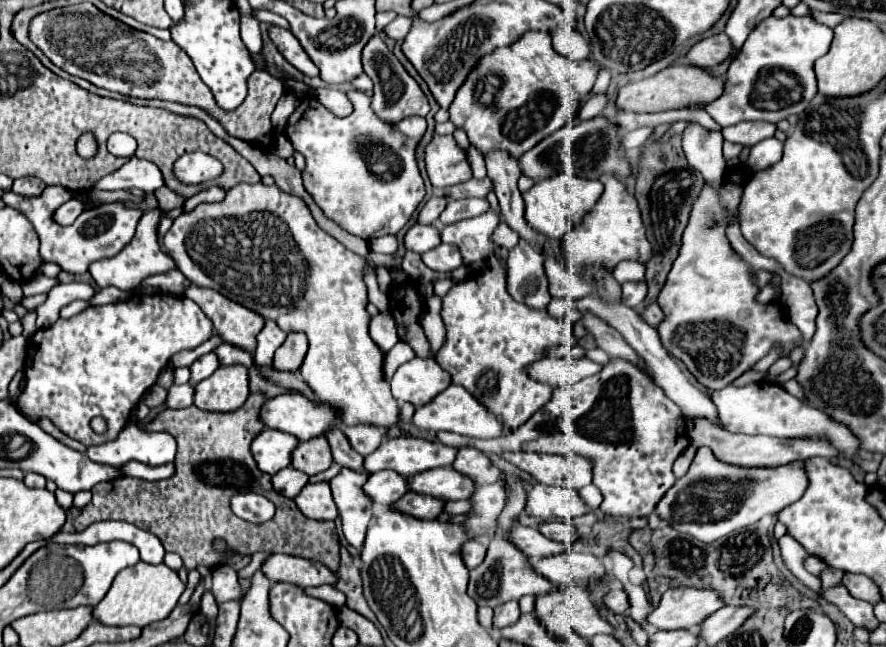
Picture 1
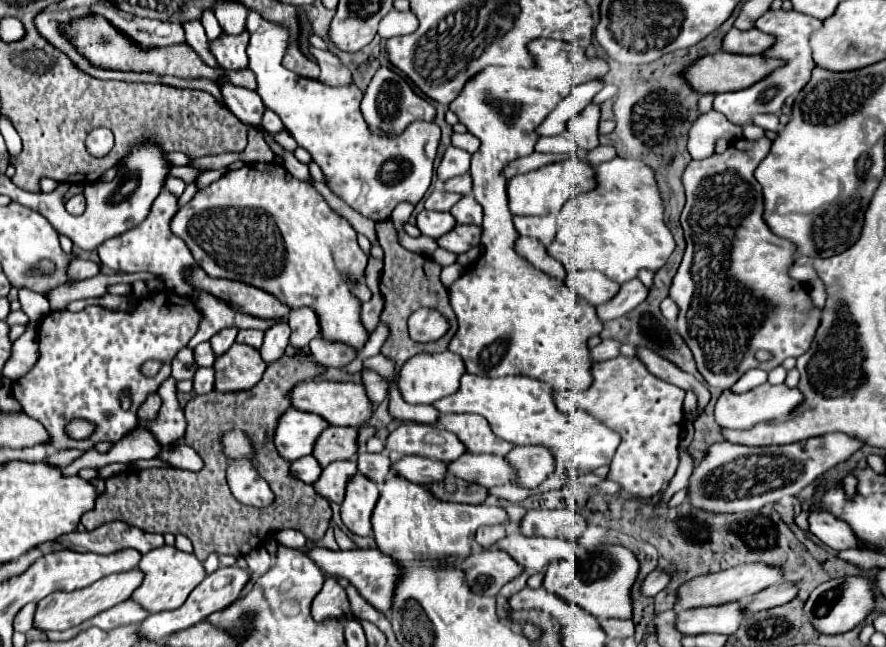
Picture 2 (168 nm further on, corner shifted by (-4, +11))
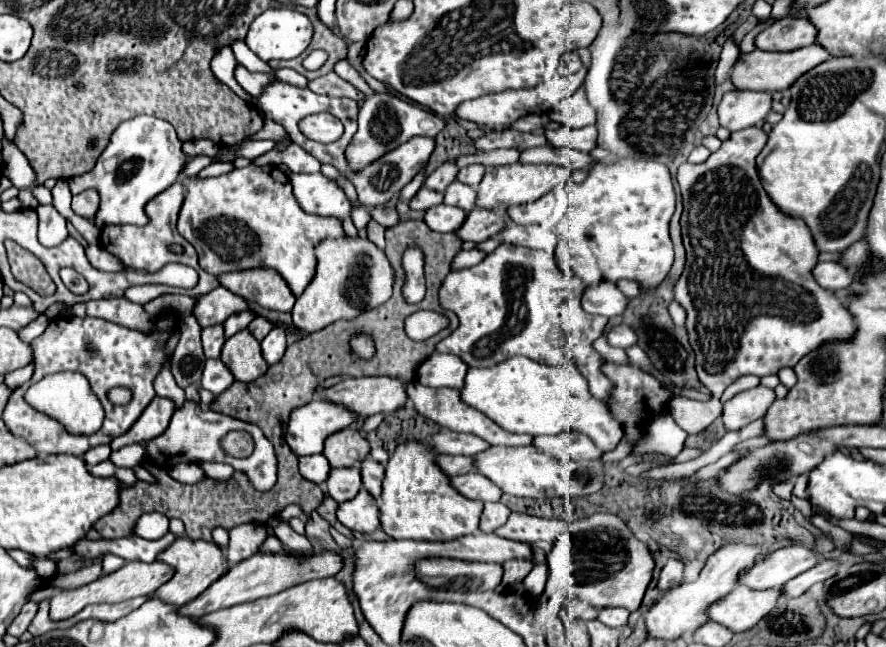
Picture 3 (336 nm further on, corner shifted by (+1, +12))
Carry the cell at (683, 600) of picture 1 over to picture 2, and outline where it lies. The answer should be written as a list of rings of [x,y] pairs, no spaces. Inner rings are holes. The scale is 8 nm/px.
[[[742,563],[738,567],[732,567],[732,569],[726,569],[720,573],[702,575],[680,587],[678,607],[688,609],[688,607],[702,607],[702,605],[722,605],[722,603],[730,603],[730,601],[746,601],[746,597],[752,597],[758,591],[780,583],[782,575],[784,575],[784,571],[780,567],[770,567],[766,563]]]

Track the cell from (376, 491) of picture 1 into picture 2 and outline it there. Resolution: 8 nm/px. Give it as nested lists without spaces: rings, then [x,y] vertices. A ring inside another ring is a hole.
[[[410,455],[410,457],[404,457],[402,461],[398,461],[394,465],[394,471],[398,475],[404,475],[412,483],[430,485],[430,483],[436,483],[446,477],[446,473],[448,473],[446,467],[448,467],[448,463],[444,463],[444,461]]]

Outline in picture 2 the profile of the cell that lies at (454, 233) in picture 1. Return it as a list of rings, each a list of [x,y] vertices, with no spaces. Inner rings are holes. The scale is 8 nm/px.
[[[464,195],[450,211],[458,223],[474,223],[480,225],[482,223],[482,207],[480,203],[474,199],[474,195]]]

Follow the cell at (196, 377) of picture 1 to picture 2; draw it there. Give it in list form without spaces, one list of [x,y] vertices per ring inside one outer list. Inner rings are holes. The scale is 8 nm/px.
[[[228,327],[226,331],[220,331],[218,335],[214,335],[214,337],[210,339],[214,353],[216,353],[216,355],[222,355],[224,351],[228,351],[230,345],[236,341],[236,335],[238,335],[238,327]]]

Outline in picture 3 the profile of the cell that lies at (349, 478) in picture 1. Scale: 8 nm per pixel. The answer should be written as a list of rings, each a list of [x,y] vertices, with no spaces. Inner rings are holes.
[[[361,488],[355,498],[339,504],[337,518],[343,526],[357,532],[375,532],[379,528],[379,514],[375,498]]]

